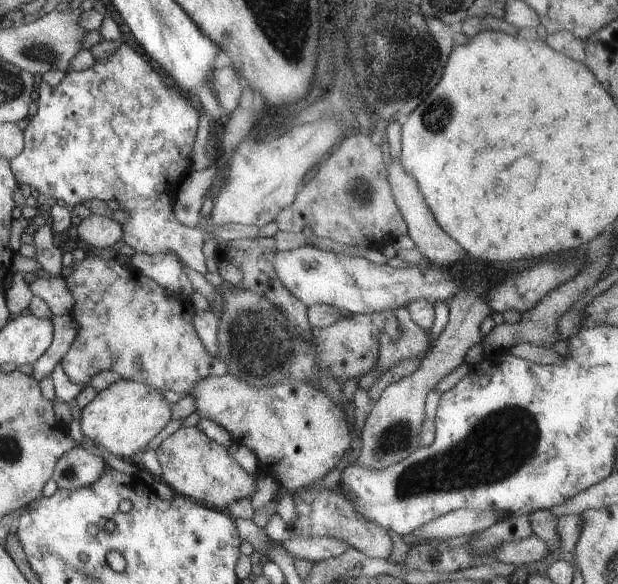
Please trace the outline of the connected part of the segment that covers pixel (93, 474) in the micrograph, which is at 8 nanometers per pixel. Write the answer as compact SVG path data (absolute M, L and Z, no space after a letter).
M75 446L57 458L50 478L58 489L77 490L93 484L105 472L105 466L101 456Z

